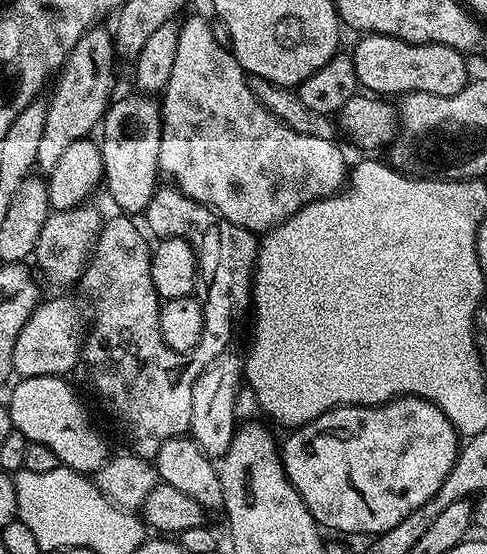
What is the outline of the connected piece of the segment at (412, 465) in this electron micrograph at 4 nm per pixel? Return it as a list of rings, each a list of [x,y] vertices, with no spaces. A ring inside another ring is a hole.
[[[410,396],[394,398],[392,402],[384,402],[382,406],[334,406],[332,410],[320,416],[317,421],[308,422],[305,426],[292,429],[288,434],[291,435],[285,440],[282,439],[281,442],[283,467],[287,473],[287,479],[291,481],[293,488],[297,488],[301,500],[305,500],[305,504],[316,522],[324,531],[340,530],[343,534],[367,534],[366,536],[378,536],[389,532],[389,528],[401,524],[401,520],[405,520],[405,516],[409,516],[409,512],[421,508],[421,504],[425,504],[425,500],[433,497],[437,488],[441,488],[441,484],[445,484],[445,476],[449,476],[449,468],[453,468],[461,445],[460,435],[455,433],[453,424],[445,416],[445,412],[441,412],[441,408],[437,408],[437,404],[424,398]]]

